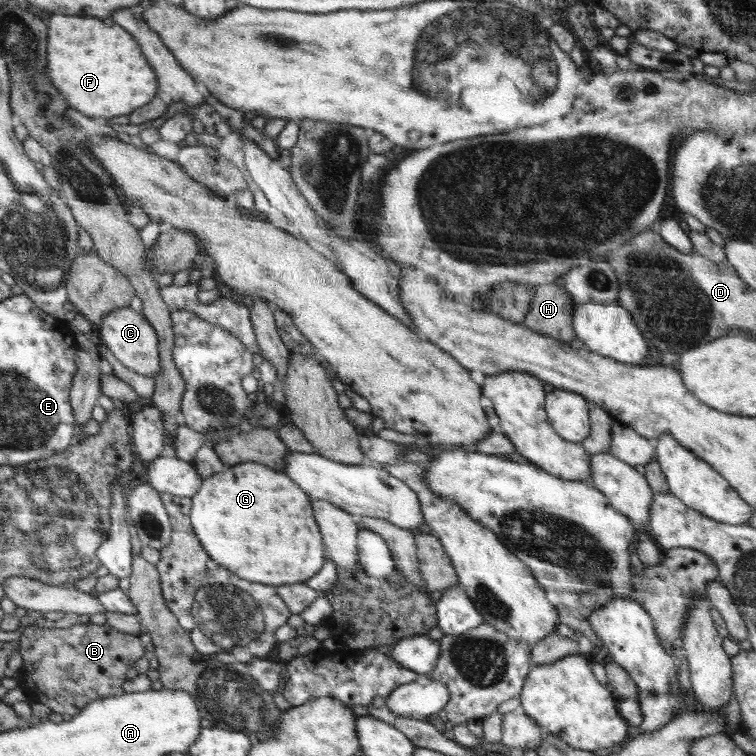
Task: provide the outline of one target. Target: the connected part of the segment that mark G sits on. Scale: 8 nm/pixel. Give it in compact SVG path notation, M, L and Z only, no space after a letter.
M260 463L227 466L203 480L192 497L192 525L198 540L218 564L244 580L272 587L304 583L313 579L325 564L324 546L314 517L311 497L285 472Z

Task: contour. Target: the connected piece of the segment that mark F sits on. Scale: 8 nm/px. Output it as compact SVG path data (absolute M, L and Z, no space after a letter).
M54 13L50 21L50 76L56 82L56 88L64 92L64 98L74 109L94 118L131 116L140 108L150 105L158 98L159 76L157 69L150 64L144 48L136 36L124 28L114 16L100 18L93 16L67 15Z

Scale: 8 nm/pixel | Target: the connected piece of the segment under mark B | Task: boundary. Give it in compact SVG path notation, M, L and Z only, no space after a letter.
M109 623L51 630L30 625L21 638L24 666L18 671L19 685L30 702L42 702L54 712L74 718L94 701L126 694L130 668L143 656L149 657L151 649L148 637L120 632Z

